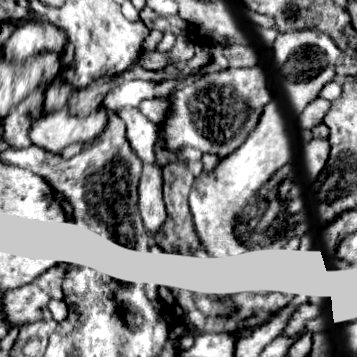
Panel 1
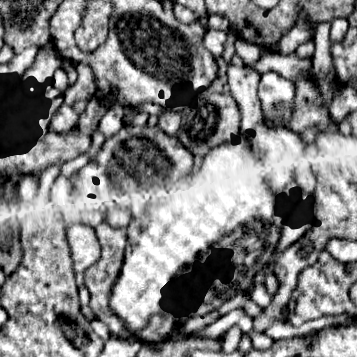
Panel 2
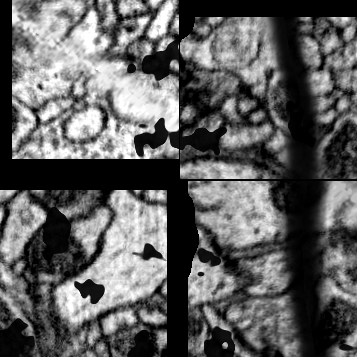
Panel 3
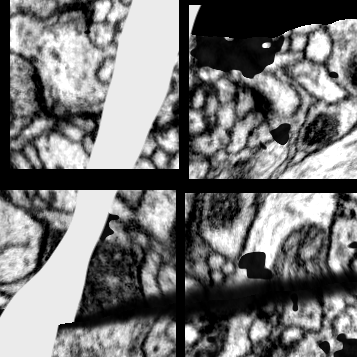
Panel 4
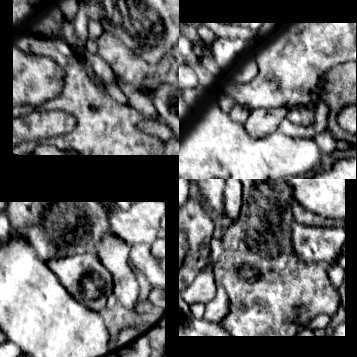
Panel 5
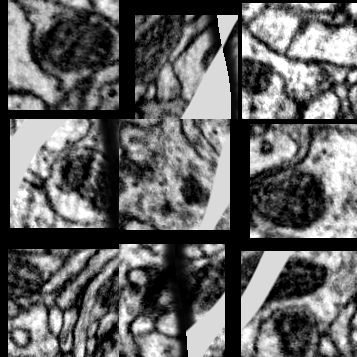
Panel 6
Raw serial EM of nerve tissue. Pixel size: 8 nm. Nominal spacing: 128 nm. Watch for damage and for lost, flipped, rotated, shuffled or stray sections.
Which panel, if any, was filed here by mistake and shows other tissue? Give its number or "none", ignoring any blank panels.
none

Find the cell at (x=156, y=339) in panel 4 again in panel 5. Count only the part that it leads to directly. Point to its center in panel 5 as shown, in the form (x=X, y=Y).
(x=216, y=309)

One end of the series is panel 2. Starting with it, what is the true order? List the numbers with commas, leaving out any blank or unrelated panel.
2, 1, 4, 5, 3, 6

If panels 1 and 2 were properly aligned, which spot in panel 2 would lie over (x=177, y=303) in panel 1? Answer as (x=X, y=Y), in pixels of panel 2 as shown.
(x=117, y=316)

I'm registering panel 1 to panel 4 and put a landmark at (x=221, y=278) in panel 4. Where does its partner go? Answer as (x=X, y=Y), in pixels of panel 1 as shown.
(x=209, y=173)

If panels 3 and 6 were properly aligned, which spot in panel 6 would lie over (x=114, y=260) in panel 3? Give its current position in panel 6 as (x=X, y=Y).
(x=28, y=54)

